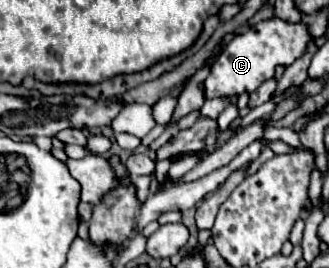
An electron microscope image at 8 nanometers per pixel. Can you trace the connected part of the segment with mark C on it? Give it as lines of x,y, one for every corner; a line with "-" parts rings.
277,17
269,21
261,21
255,27
247,29
243,35
233,37
231,43
225,45
223,53
217,57
215,65
211,67
209,77
205,79
205,95
207,99
213,97
235,97
243,91
253,93
265,79
275,75
277,65
291,65
297,57
301,57
311,41
305,23
287,23

